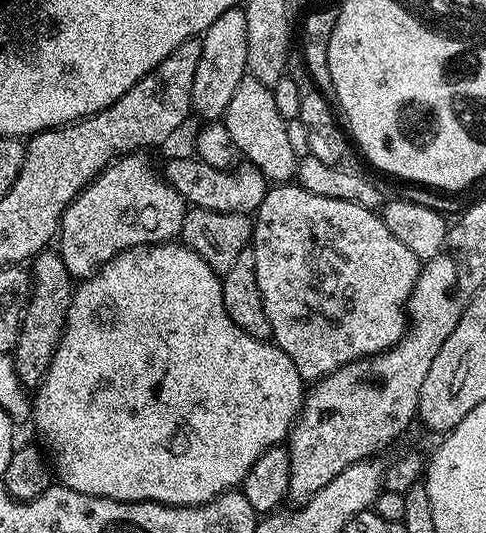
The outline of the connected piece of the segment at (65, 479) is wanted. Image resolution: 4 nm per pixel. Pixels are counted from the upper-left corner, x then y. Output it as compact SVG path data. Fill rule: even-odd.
M162 243L116 253L92 277L84 278L74 288L61 342L53 352L45 378L36 386L34 393L31 397L31 421L32 424L37 424L38 431L45 436L44 448L51 454L51 465L60 484L83 495L116 501L206 505L220 493L236 490L245 480L247 471L251 471L257 456L272 445L282 444L286 440L301 408L303 382L299 371L295 371L295 363L291 363L283 350L272 343L257 341L247 335L233 322L231 315L227 315L227 307L223 307L221 277L194 249L188 249L183 243Z

